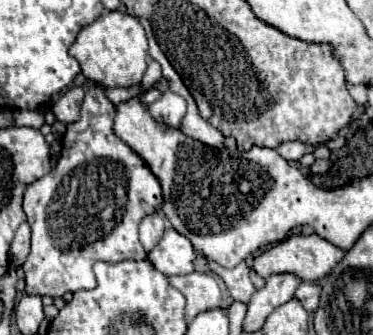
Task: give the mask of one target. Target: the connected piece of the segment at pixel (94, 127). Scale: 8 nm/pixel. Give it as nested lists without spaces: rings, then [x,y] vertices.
[[[90,87],[80,109],[80,121],[70,123],[66,129],[66,135],[62,139],[62,153],[56,167],[42,179],[34,181],[24,193],[22,207],[32,227],[32,251],[22,265],[26,273],[26,295],[62,297],[68,291],[74,293],[80,289],[92,289],[94,261],[118,263],[126,259],[144,259],[144,249],[138,239],[138,223],[144,215],[160,209],[160,183],[146,167],[146,163],[114,135],[114,113],[116,107],[102,93],[102,89]]]

